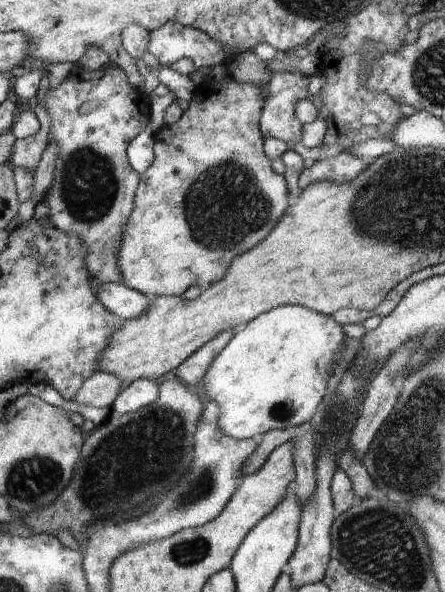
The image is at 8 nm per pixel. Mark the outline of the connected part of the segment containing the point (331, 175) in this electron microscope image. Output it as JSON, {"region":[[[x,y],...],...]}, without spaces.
{"region":[[[350,152],[339,153],[337,156],[318,158],[311,168],[304,169],[299,176],[299,185],[302,189],[323,180],[343,183],[351,181],[369,162],[368,158],[359,158]]]}

